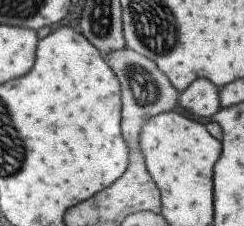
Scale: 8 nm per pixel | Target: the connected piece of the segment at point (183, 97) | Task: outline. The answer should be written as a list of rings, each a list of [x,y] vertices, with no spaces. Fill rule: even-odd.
[[[193,79],[183,91],[178,92],[176,103],[187,115],[204,122],[220,110],[218,89],[207,79]]]

